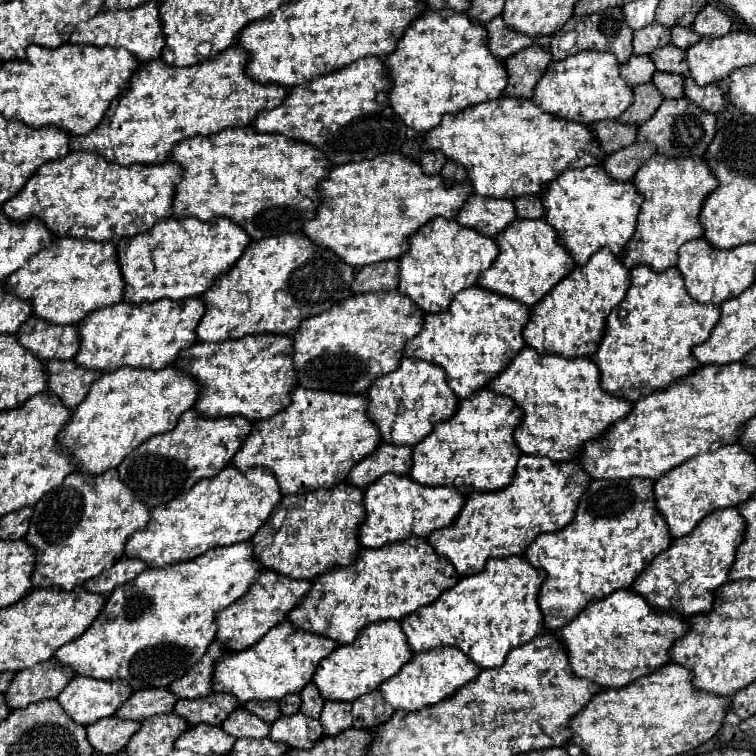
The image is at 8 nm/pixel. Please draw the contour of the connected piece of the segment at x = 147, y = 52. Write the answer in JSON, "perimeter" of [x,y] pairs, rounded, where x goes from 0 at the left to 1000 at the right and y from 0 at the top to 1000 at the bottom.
{"perimeter":[[[193,3],[190,8],[175,13],[135,13],[127,24],[106,29],[93,48],[95,58],[122,58],[122,61],[148,61],[148,63],[167,63],[180,71],[185,79],[198,82],[212,77],[217,63],[217,45],[209,19],[209,3]]]}

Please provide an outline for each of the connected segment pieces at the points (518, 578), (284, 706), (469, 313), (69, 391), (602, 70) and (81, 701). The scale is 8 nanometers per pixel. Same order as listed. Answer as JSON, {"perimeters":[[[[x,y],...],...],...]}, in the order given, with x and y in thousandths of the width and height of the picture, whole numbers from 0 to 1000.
{"perimeters":[[[[690,735],[651,738],[646,741],[643,751],[635,759],[614,762],[601,778],[590,780],[577,796],[556,804],[556,812],[542,812],[529,825],[548,862],[566,862],[582,854],[601,854],[611,860],[635,884],[656,884],[664,881],[669,865],[677,857],[693,854],[696,849],[704,849],[712,839],[720,836],[720,815],[712,804],[712,783],[717,770],[720,770],[720,754],[704,751],[701,743],[696,743]]],[[[381,918],[378,923],[370,926],[370,939],[376,947],[392,944],[397,939],[397,921],[394,918]]],[[[624,378],[606,386],[595,410],[582,415],[563,415],[556,444],[537,452],[534,471],[556,474],[579,481],[590,489],[590,503],[606,526],[622,526],[653,497],[669,489],[669,481],[696,458],[690,437],[701,421],[704,407],[672,392]]],[[[71,476],[61,479],[63,489],[63,516],[82,526],[85,537],[101,542],[103,534],[114,526],[122,505],[132,495],[122,495],[122,489],[108,489],[108,484],[98,484],[98,476]]],[[[775,66],[757,71],[743,82],[733,82],[725,90],[725,95],[709,111],[704,132],[712,143],[722,146],[725,151],[770,164],[786,164],[791,159],[812,159],[839,135],[836,114],[831,114],[823,106],[817,87],[820,87],[817,79],[807,69]]],[[[101,894],[77,921],[79,934],[98,955],[122,958],[132,950],[153,944],[156,934],[175,918],[175,907],[167,899],[130,899],[119,894]]]]}

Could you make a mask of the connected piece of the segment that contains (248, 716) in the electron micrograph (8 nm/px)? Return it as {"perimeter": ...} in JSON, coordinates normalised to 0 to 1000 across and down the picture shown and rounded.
{"perimeter":[[[315,937],[296,952],[294,966],[312,976],[352,976],[357,971],[357,958],[325,937]]]}

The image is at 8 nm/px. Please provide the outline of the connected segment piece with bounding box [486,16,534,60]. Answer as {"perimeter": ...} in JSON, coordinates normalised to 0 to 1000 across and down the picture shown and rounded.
{"perimeter":[[[664,21],[653,24],[651,29],[646,29],[643,40],[646,40],[648,69],[656,77],[664,77],[664,79],[675,77],[677,71],[683,71],[690,63],[698,63],[706,56],[704,48],[696,48],[696,45],[683,42],[675,34],[669,34],[667,26],[664,26]]]}

